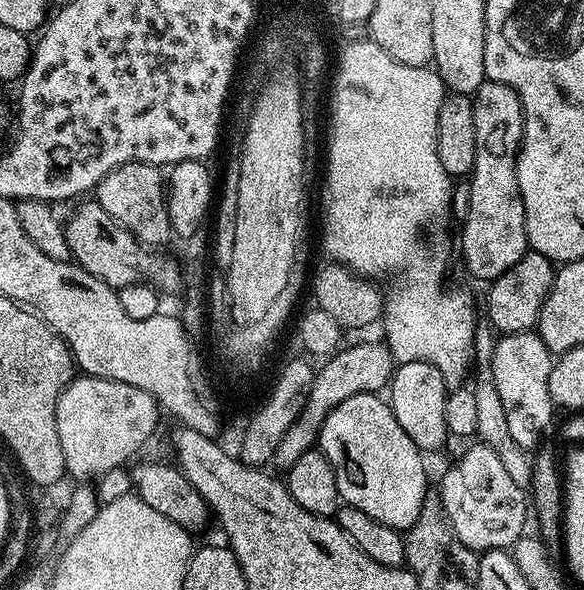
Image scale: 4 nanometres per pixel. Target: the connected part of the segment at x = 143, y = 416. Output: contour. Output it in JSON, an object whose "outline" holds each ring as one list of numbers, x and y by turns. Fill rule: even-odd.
{"outline":[[84,375,71,380,59,395,55,416,61,453,65,453,67,475,75,481,95,481,105,473,118,471,126,459,134,460,139,450,151,439,159,423,161,408,145,389,121,381]]}

